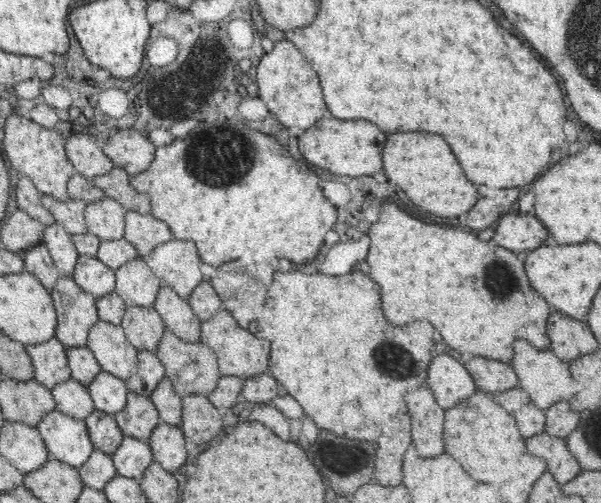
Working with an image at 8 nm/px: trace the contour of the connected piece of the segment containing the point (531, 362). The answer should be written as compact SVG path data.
M517 339L513 345L514 353L510 361L518 376L518 383L536 407L546 410L558 401L569 400L580 391L581 385L572 378L569 363L561 360L551 349L541 350L525 339Z

